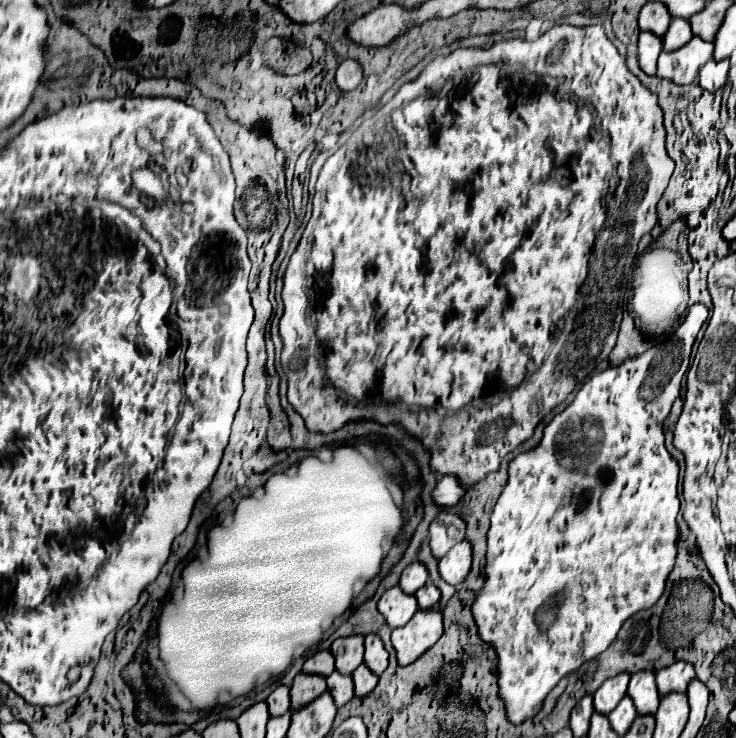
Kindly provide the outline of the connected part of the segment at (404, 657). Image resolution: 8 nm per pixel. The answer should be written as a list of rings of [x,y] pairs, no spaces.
[[[419,610],[407,626],[393,630],[391,644],[397,652],[397,662],[407,666],[429,650],[443,634],[443,614],[439,610]]]

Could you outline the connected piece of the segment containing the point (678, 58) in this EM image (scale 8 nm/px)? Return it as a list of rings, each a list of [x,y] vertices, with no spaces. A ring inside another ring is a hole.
[[[693,36],[683,48],[673,52],[661,52],[657,74],[669,78],[675,84],[693,84],[699,78],[699,68],[713,58],[715,44]]]

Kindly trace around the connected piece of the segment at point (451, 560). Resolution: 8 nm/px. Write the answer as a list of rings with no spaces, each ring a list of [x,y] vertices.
[[[463,540],[455,544],[441,560],[439,560],[439,572],[441,578],[453,586],[459,586],[467,572],[471,570],[471,542]]]

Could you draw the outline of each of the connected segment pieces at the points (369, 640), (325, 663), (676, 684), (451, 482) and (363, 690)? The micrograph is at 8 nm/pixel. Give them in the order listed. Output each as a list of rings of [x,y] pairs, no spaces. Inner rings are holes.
[[[367,634],[365,636],[365,664],[379,676],[387,668],[387,658],[389,658],[389,652],[385,650],[381,638],[377,634]]]
[[[321,650],[315,652],[311,658],[305,660],[303,664],[303,672],[305,674],[321,674],[321,676],[329,676],[335,670],[333,666],[333,656],[329,650]]]
[[[675,662],[657,672],[657,688],[659,694],[665,696],[669,692],[685,692],[689,680],[695,676],[695,670],[689,662]]]
[[[443,476],[433,492],[433,498],[437,504],[441,506],[455,506],[467,488],[463,488],[463,484],[459,484],[459,480],[455,480],[455,476]]]
[[[361,664],[353,672],[353,682],[355,682],[355,696],[365,696],[377,686],[377,676],[365,664]]]

